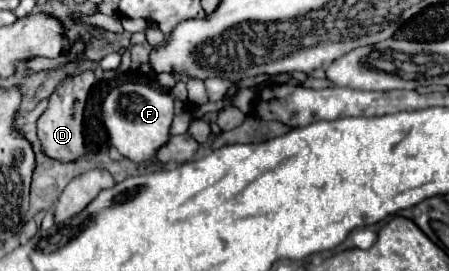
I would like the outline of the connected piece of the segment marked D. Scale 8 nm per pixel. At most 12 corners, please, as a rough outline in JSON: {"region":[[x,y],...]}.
{"region":[[95,74],[53,90],[37,120],[43,152],[59,162],[87,154],[83,110]]}

